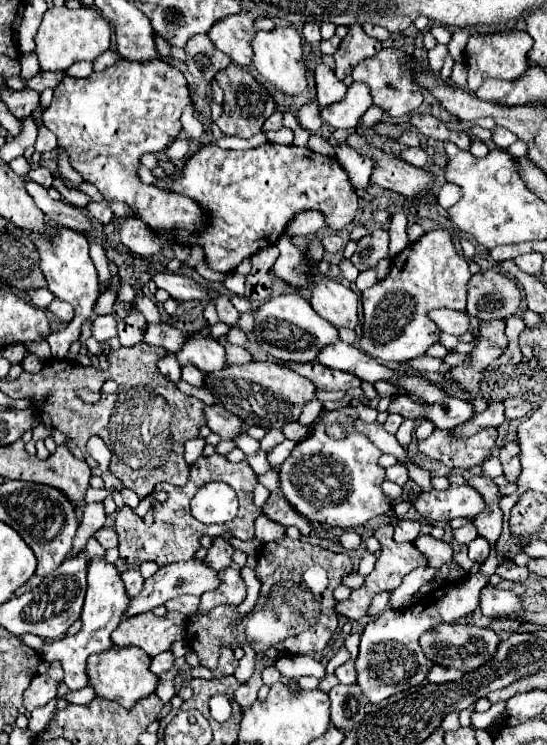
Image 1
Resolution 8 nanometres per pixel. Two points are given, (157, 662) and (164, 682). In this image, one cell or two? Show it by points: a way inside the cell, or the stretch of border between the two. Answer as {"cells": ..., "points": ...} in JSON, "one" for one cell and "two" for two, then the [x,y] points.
{"cells":"two","points":[[157,676],[160,676],[161,674],[163,674],[163,672],[167,673],[168,671],[170,671],[176,659]]}

